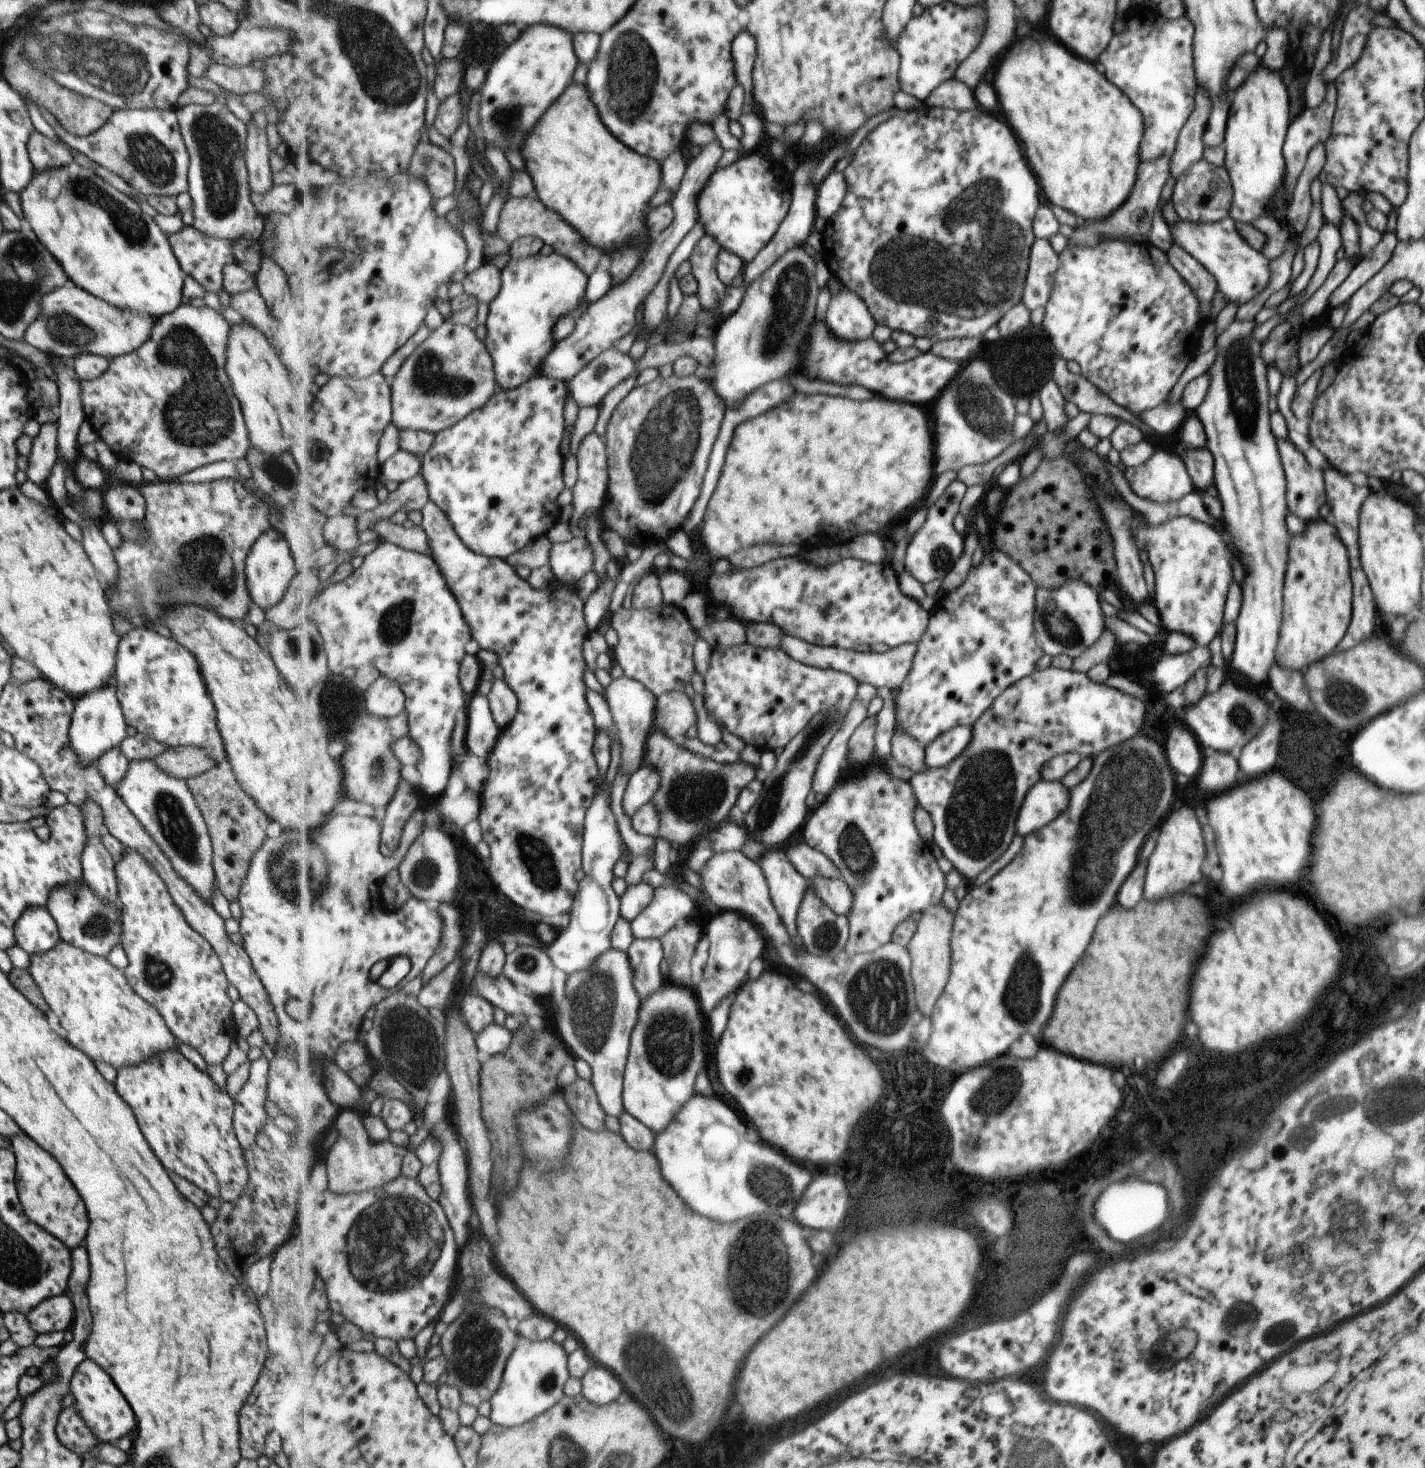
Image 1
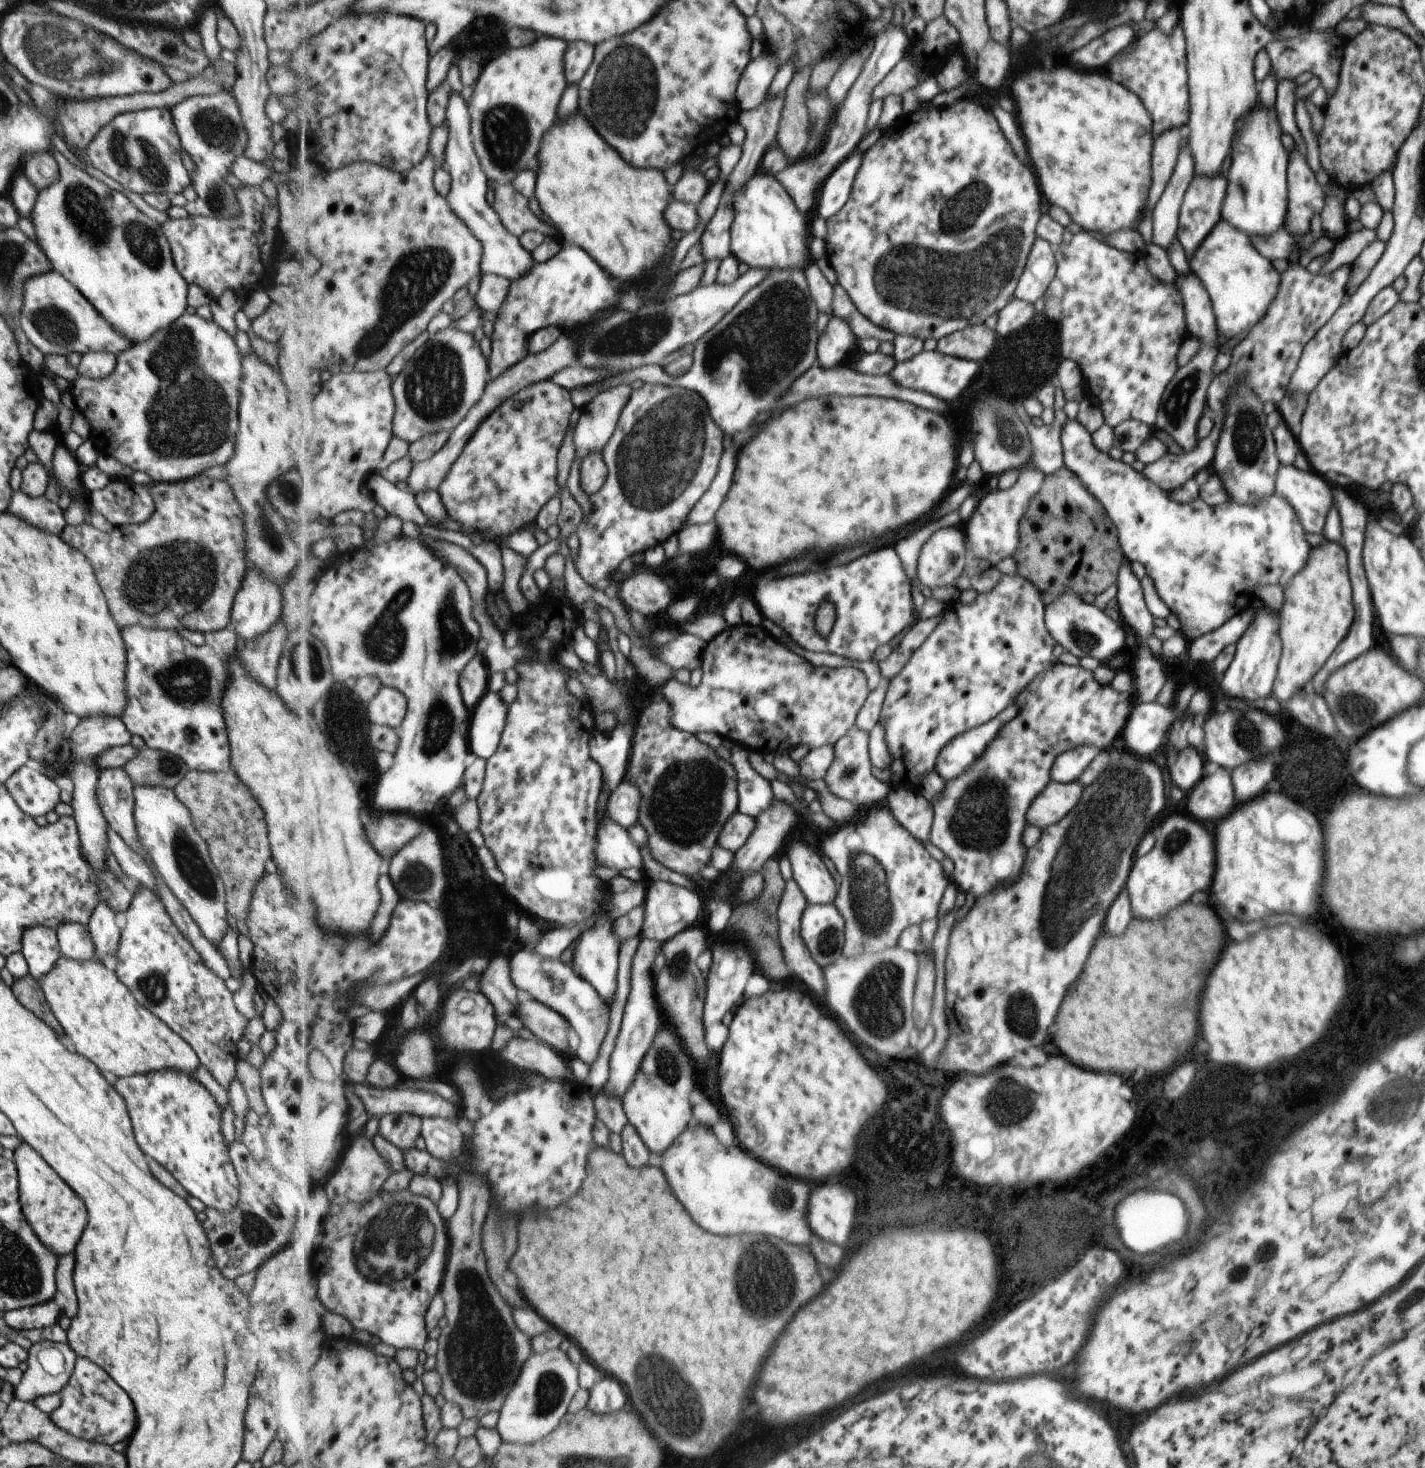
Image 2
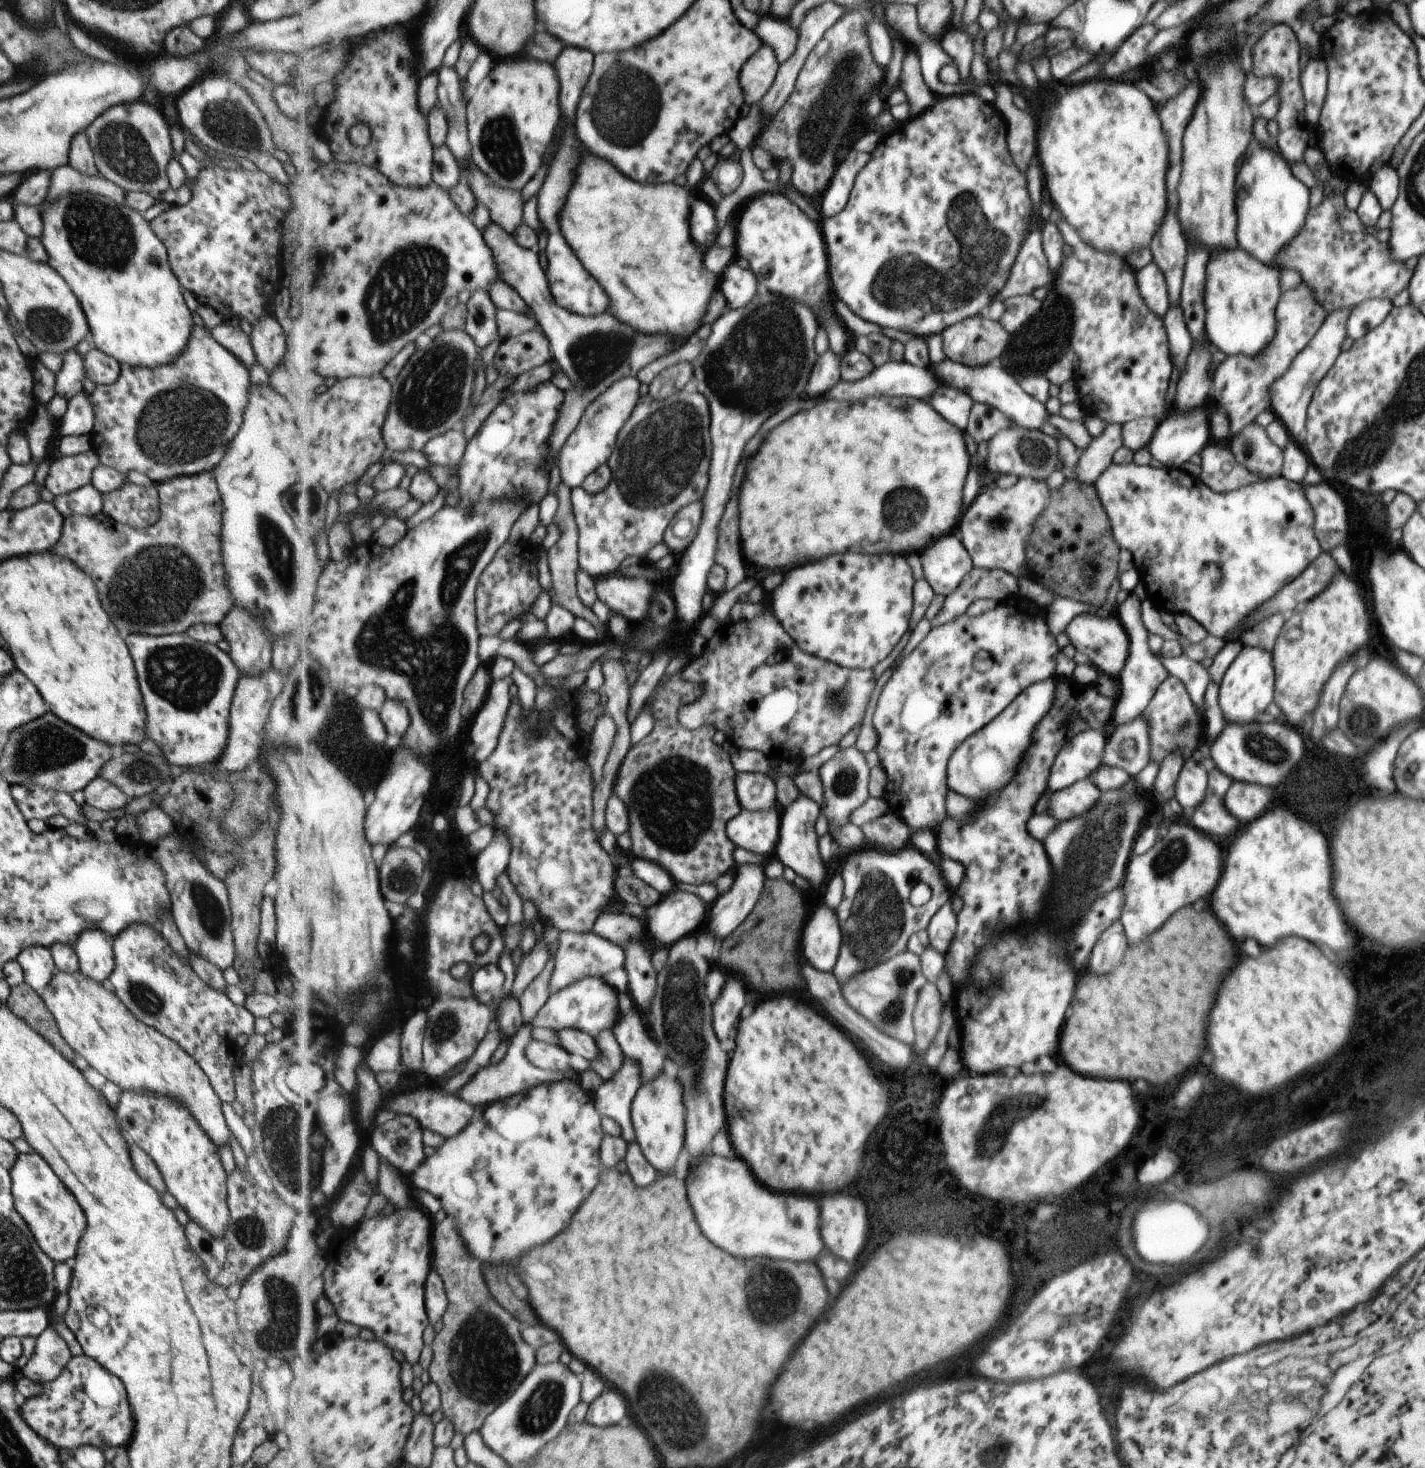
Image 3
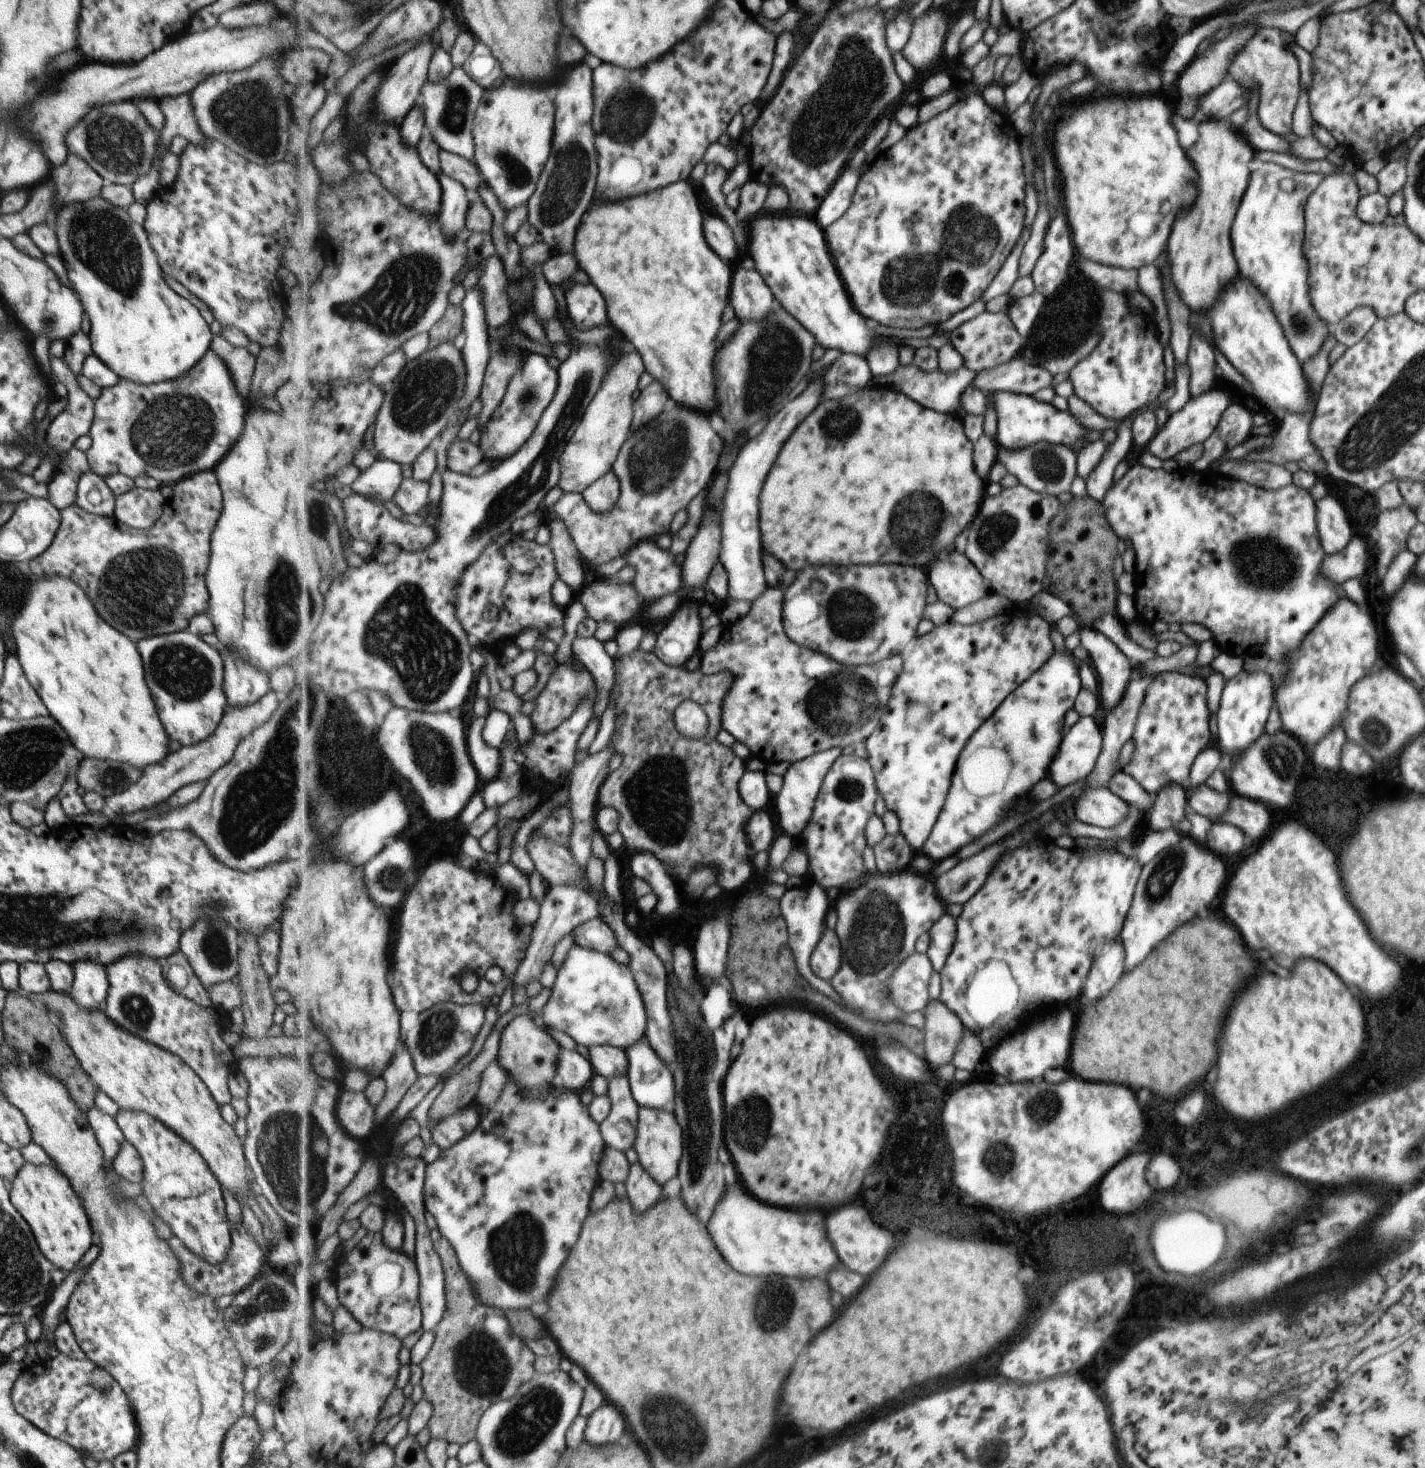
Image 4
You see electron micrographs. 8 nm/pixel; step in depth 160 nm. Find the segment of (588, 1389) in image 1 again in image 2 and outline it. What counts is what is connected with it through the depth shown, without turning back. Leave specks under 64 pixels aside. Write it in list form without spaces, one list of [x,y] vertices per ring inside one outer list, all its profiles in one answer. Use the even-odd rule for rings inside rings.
[[[615,1378],[598,1380],[589,1392],[588,1407],[597,1414],[611,1414],[627,1406],[627,1392]]]

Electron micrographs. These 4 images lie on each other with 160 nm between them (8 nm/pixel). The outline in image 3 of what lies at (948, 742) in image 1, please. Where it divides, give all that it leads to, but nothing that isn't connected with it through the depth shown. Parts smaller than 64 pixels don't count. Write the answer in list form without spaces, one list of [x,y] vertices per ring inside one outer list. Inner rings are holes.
[[[1050,677],[1040,683],[1033,683],[1022,690],[993,720],[983,725],[963,740],[963,744],[950,758],[949,788],[965,798],[979,801],[987,795],[1001,791],[1017,775],[1015,768],[1031,742],[1031,731],[1054,699],[1054,682]]]

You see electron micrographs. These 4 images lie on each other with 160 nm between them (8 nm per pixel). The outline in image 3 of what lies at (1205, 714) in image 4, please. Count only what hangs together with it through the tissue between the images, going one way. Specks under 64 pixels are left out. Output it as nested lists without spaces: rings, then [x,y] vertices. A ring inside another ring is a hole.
[[[1168,675],[1153,693],[1141,715],[1148,722],[1150,734],[1150,760],[1160,765],[1171,751],[1179,751],[1182,759],[1189,759],[1203,734],[1199,732],[1198,719],[1201,713],[1195,708],[1183,684],[1176,677]]]

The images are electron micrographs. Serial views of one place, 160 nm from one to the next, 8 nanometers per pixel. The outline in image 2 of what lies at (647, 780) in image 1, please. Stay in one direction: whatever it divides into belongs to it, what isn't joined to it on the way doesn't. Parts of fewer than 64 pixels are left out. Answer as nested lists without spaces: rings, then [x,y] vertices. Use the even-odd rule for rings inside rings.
[[[625,780],[607,800],[608,813],[626,829],[639,822],[642,792],[633,781]]]

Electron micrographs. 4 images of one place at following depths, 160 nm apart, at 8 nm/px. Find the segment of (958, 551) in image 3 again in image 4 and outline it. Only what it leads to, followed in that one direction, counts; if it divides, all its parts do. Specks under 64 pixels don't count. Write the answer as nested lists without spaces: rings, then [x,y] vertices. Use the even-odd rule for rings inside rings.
[[[949,550],[941,555],[928,569],[928,574],[939,600],[954,610],[990,593],[989,586],[975,565],[957,550]]]

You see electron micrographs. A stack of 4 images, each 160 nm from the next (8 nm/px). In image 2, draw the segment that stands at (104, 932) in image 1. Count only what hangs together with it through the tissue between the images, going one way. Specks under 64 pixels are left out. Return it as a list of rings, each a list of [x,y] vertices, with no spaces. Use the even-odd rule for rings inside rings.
[[[63,921],[58,924],[55,931],[60,956],[78,961],[92,959],[96,956],[86,924]]]

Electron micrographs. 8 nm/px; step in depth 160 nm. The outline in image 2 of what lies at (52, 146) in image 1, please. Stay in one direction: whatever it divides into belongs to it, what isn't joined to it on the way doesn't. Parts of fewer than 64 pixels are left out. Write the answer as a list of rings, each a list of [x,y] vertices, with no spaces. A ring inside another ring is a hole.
[[[47,151],[36,152],[27,156],[23,162],[23,174],[27,176],[31,186],[39,192],[58,179],[58,167],[53,155]]]

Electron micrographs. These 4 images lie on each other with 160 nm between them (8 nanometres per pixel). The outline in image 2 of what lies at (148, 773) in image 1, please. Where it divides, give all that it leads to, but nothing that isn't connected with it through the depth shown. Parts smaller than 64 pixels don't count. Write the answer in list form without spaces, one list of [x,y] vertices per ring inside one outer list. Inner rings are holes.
[[[133,785],[132,795],[134,798],[132,815],[140,847],[148,854],[160,878],[185,907],[202,935],[211,944],[218,944],[228,926],[226,921],[228,912],[224,905],[224,886],[210,858],[208,844],[194,827],[190,810],[175,796],[172,789],[165,787]]]

